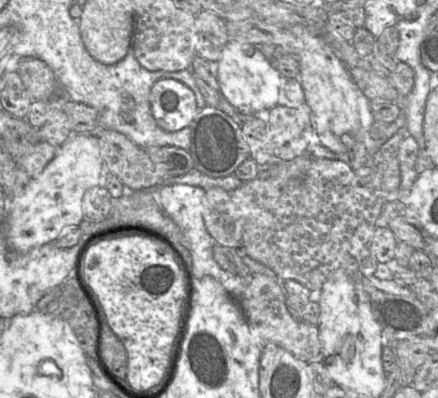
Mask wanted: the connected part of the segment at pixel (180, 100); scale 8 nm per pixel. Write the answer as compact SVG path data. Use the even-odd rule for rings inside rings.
M161 78L151 88L152 115L162 129L175 132L187 126L198 113L194 92L183 82Z

